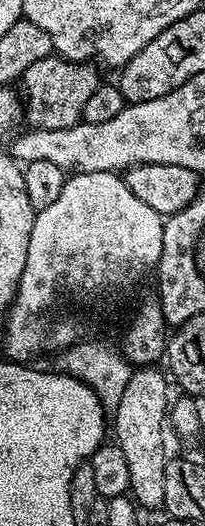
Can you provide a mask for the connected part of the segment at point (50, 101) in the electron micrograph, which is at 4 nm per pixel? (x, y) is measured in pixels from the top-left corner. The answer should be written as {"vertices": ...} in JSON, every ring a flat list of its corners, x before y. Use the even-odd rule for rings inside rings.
{"vertices":[[53,53,34,61,20,80,24,87,24,119,28,125,38,129,66,129,84,118,86,101,94,97,102,82,102,76,92,63,72,63]]}

